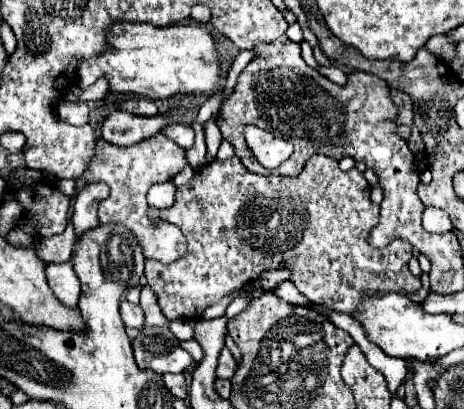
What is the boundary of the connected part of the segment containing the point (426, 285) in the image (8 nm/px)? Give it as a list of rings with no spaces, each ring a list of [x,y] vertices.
[[[423,272],[421,276],[422,276],[421,282],[423,287],[419,291],[417,291],[417,293],[412,294],[399,293],[399,294],[409,297],[409,299],[411,299],[412,301],[422,302],[430,290],[430,282],[429,282],[429,275],[427,273]]]

